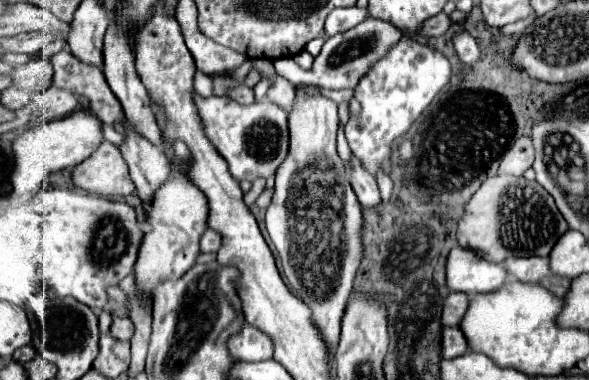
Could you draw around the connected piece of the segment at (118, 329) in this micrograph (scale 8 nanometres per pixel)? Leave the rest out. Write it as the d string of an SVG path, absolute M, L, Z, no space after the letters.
M116 318L112 322L112 328L110 328L112 336L118 338L118 340L124 340L124 342L130 342L132 340L132 332L134 332L134 326L132 326L132 320L128 318Z

